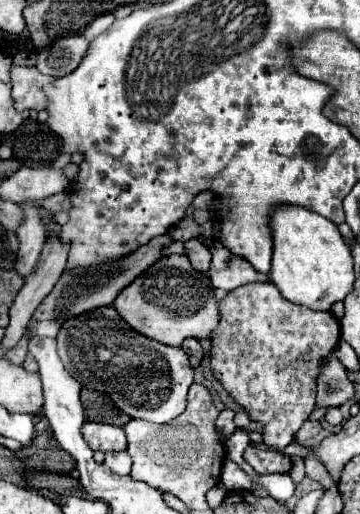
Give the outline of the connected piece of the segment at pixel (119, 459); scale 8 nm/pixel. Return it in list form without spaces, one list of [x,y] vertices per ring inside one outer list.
[[[106,452],[104,466],[108,466],[108,468],[110,468],[114,474],[126,476],[126,474],[130,474],[132,460],[130,460],[128,452]]]

